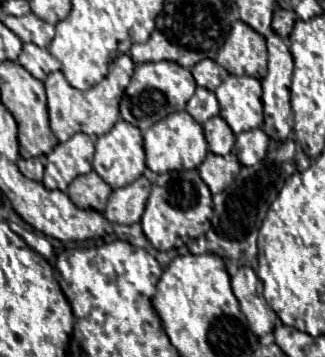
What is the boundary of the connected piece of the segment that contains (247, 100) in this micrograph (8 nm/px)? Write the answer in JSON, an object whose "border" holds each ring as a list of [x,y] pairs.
{"border":[[[230,75],[216,89],[216,97],[220,103],[220,117],[232,127],[236,135],[262,125],[262,89],[258,79],[248,75]]]}

